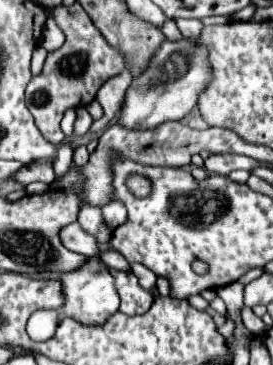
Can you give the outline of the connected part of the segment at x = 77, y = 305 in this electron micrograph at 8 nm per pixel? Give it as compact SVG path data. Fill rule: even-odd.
M91 258L87 262L87 266L83 266L81 270L63 274L63 298L65 298L65 304L61 308L63 316L75 318L77 322L81 322L85 326L99 326L101 322L107 322L107 318L111 318L111 314L117 312L119 296L115 292L113 278L109 276L109 272L103 266L105 264L99 258Z

